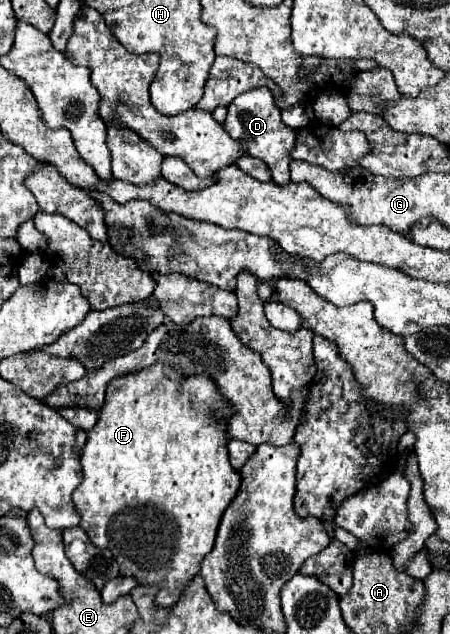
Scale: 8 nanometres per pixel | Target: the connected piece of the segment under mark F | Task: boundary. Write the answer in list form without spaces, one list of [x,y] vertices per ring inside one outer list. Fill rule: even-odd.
[[[155,362],[155,366],[149,366],[145,370],[137,370],[119,378],[113,378],[107,386],[107,394],[105,394],[105,404],[99,410],[99,420],[97,424],[87,432],[87,444],[81,450],[81,468],[83,468],[83,482],[81,486],[73,492],[73,502],[81,514],[81,528],[87,532],[87,536],[91,538],[91,542],[95,546],[101,548],[109,548],[119,566],[121,566],[121,576],[133,576],[139,584],[159,584],[161,590],[155,598],[155,602],[159,606],[173,606],[187,580],[195,576],[195,572],[201,570],[201,562],[203,558],[211,552],[213,542],[215,542],[215,534],[221,522],[221,516],[225,512],[225,508],[231,504],[231,500],[237,496],[241,478],[239,474],[233,470],[233,466],[229,464],[229,456],[227,456],[227,418],[233,414],[231,406],[227,406],[229,402],[223,400],[217,384],[207,376],[207,374],[199,374],[199,376],[187,376],[183,378],[181,372],[171,370],[167,366],[163,366],[163,362]]]

